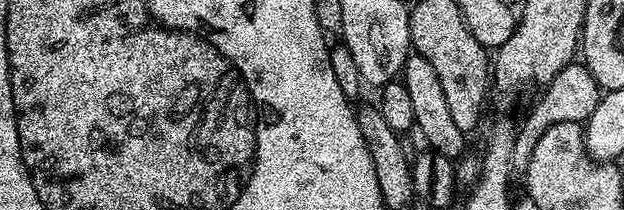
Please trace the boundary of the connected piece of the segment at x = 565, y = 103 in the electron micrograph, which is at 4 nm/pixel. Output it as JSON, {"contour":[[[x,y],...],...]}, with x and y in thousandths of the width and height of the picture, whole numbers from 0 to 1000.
{"contour":[[[933,290],[909,300],[905,329],[899,329],[899,348],[893,348],[893,367],[886,367],[886,386],[875,400],[869,433],[872,443],[864,481],[827,610],[822,681],[822,767],[819,771],[821,829],[843,829],[856,695],[861,690],[873,619],[901,586],[939,590],[941,567],[950,538],[950,519],[957,519],[963,467],[963,424],[957,405],[950,348],[944,348],[941,305]]]}

